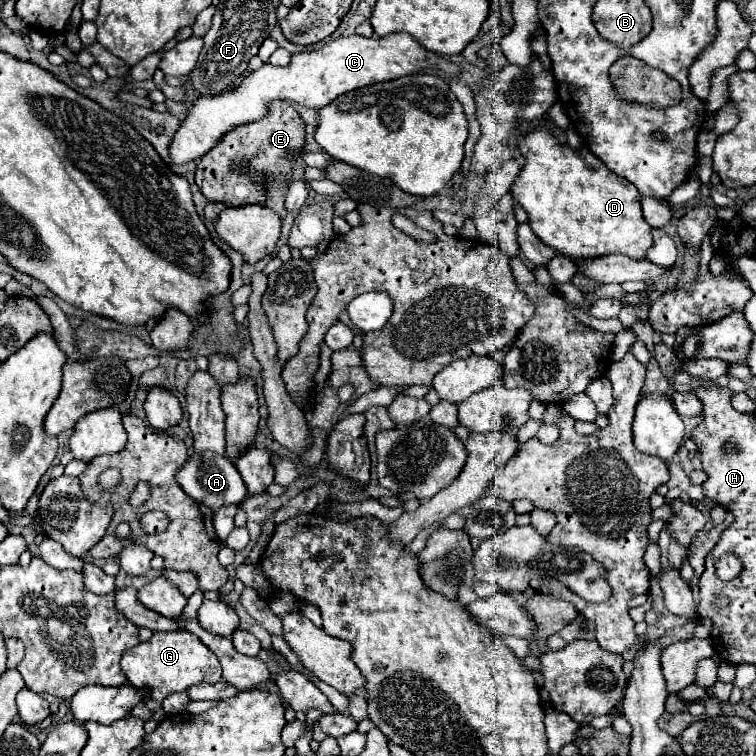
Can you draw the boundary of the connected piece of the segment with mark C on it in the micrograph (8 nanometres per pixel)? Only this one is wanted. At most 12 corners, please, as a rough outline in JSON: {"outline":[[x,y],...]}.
{"outline":[[407,33],[349,35],[197,97],[169,143],[201,159],[277,99],[323,109],[371,83],[457,65]]}

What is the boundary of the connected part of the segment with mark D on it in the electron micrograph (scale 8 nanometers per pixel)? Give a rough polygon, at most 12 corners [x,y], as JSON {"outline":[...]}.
{"outline":[[547,129],[511,195],[571,261],[653,245],[633,183]]}

